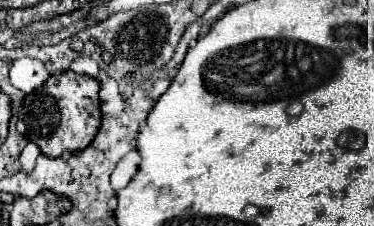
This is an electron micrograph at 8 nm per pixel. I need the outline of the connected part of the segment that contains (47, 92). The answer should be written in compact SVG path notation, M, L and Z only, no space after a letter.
M66 70L58 76L50 76L38 90L24 98L22 120L26 124L26 138L34 142L48 158L58 158L62 152L78 152L86 148L100 126L100 84L96 78Z

